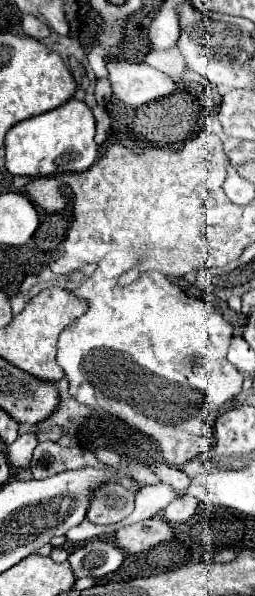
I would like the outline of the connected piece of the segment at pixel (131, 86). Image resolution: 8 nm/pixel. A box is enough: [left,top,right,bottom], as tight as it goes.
[107,62,175,106]

